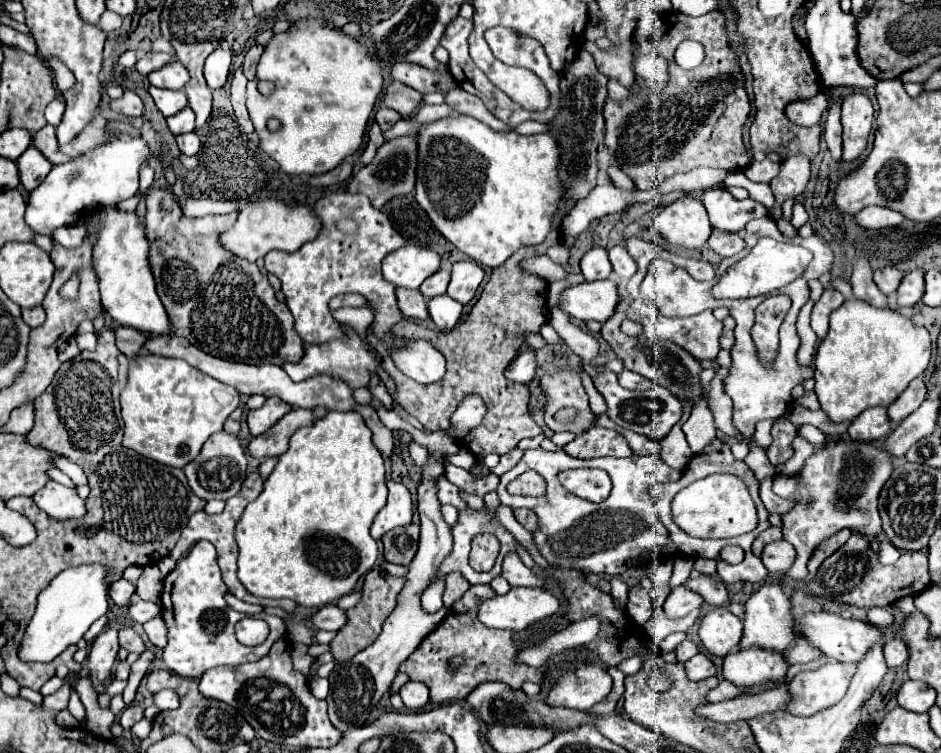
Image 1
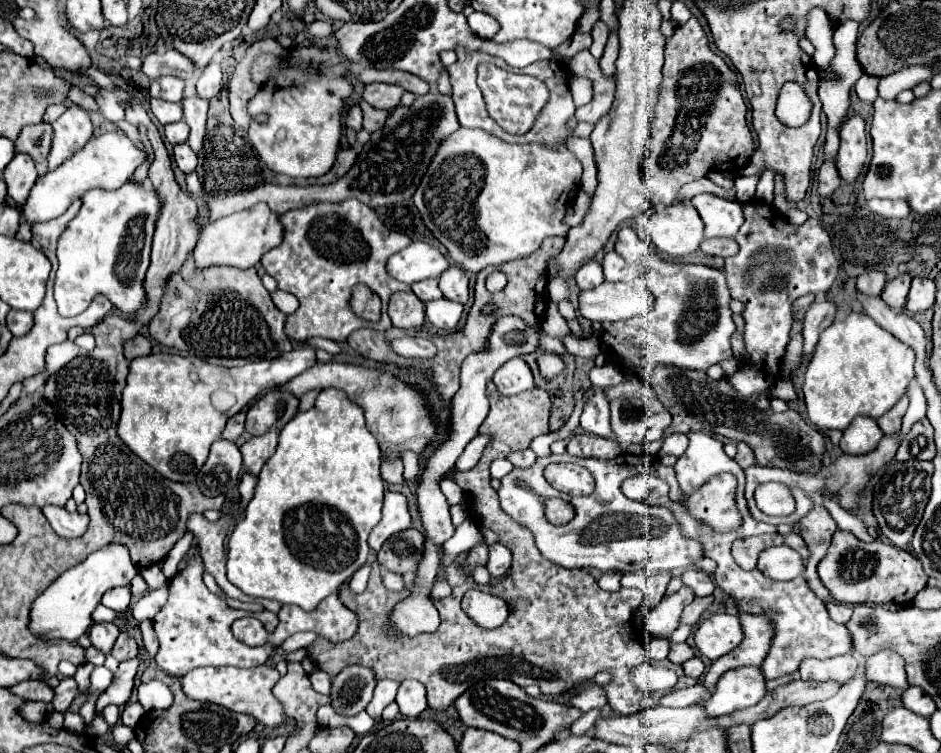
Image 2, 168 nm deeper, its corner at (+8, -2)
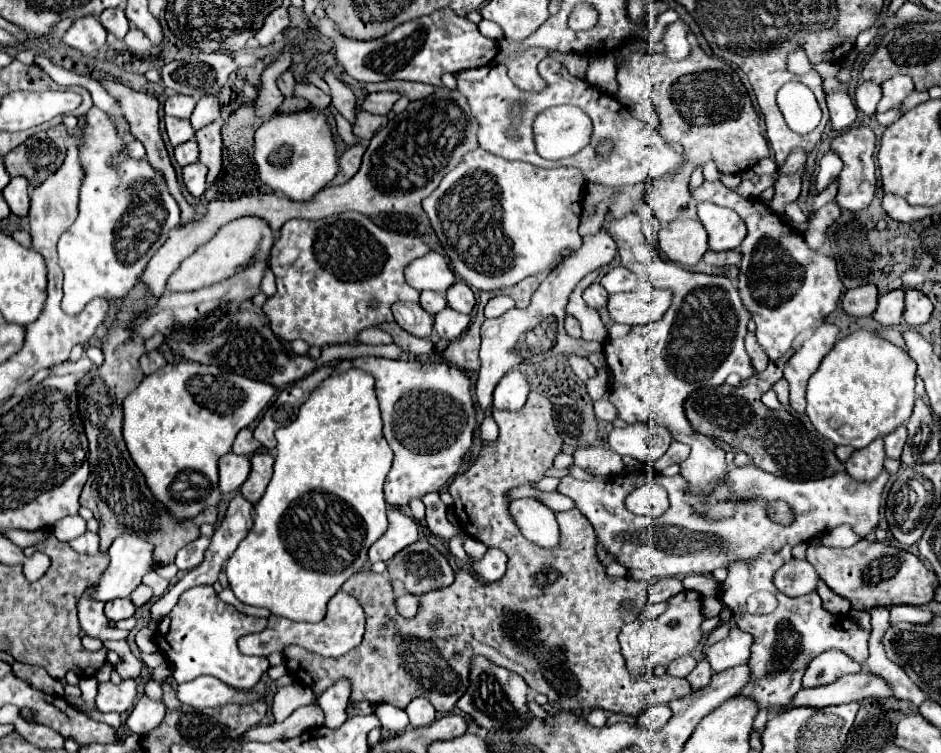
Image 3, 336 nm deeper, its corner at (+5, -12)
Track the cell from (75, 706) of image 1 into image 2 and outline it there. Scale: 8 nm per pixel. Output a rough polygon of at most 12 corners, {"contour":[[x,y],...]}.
{"contour":[[74,678],[56,686],[52,704],[58,712],[68,710],[80,694]]}

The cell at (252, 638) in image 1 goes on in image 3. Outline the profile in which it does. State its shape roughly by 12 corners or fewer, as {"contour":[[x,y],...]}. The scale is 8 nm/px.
{"contour":[[339,590],[321,622],[269,616],[269,628],[239,638],[249,656],[297,644],[343,656],[365,634],[363,608]]}

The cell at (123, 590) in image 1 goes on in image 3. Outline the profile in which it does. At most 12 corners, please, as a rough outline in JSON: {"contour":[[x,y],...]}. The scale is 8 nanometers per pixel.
{"contour":[[129,598],[105,604],[111,622],[131,618],[135,606]]}

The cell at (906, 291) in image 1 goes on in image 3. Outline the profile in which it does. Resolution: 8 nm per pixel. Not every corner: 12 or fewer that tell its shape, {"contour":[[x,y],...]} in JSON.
{"contour":[[905,290],[879,296],[875,320],[895,326],[905,312]]}

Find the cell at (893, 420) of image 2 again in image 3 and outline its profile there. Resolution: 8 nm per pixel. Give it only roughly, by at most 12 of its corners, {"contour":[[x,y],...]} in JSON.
{"contour":[[907,426],[895,428],[885,438],[889,458],[899,458],[907,440]]}

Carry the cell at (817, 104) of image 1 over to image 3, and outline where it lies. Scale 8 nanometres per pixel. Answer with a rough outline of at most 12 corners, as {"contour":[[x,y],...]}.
{"contour":[[801,82],[777,92],[779,110],[797,134],[821,120],[813,92]]}

